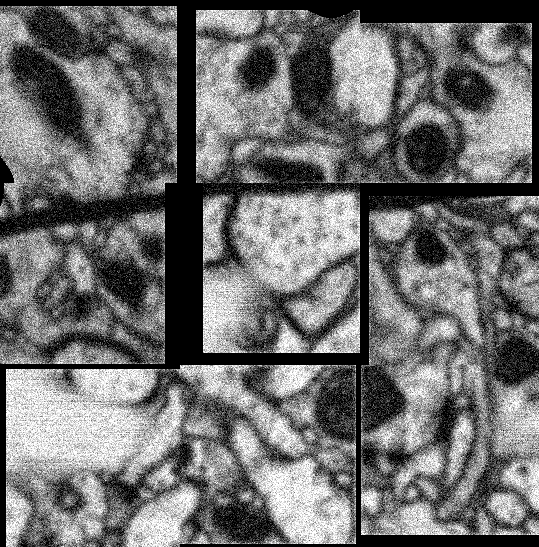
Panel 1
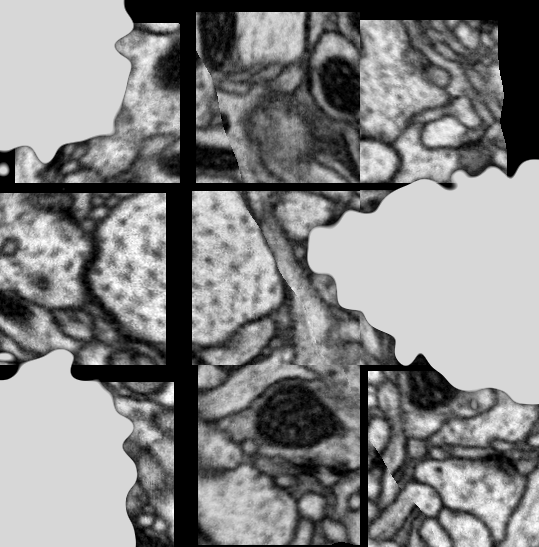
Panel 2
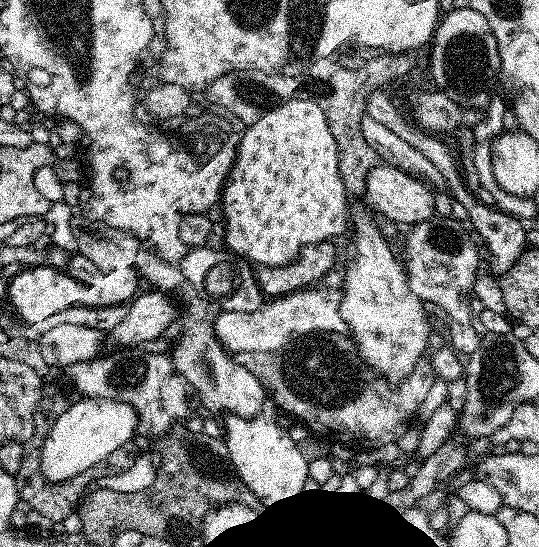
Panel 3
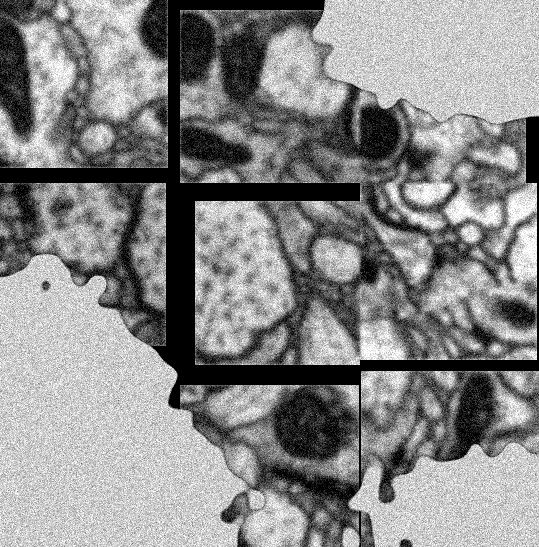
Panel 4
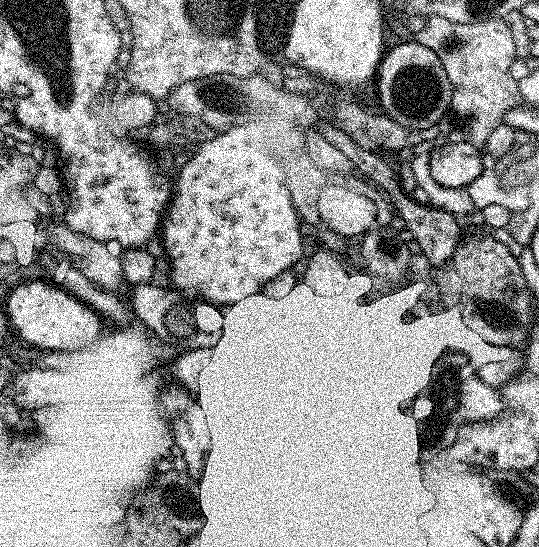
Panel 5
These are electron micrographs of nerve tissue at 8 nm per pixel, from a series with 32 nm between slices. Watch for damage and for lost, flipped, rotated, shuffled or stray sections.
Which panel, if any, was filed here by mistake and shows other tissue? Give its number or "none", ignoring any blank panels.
none

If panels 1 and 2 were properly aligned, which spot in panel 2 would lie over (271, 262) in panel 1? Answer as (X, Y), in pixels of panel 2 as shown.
(149, 316)

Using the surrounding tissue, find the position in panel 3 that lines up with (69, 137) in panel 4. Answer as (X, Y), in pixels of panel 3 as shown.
(136, 97)

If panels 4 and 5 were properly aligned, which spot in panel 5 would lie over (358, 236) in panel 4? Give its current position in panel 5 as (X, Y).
(367, 188)

